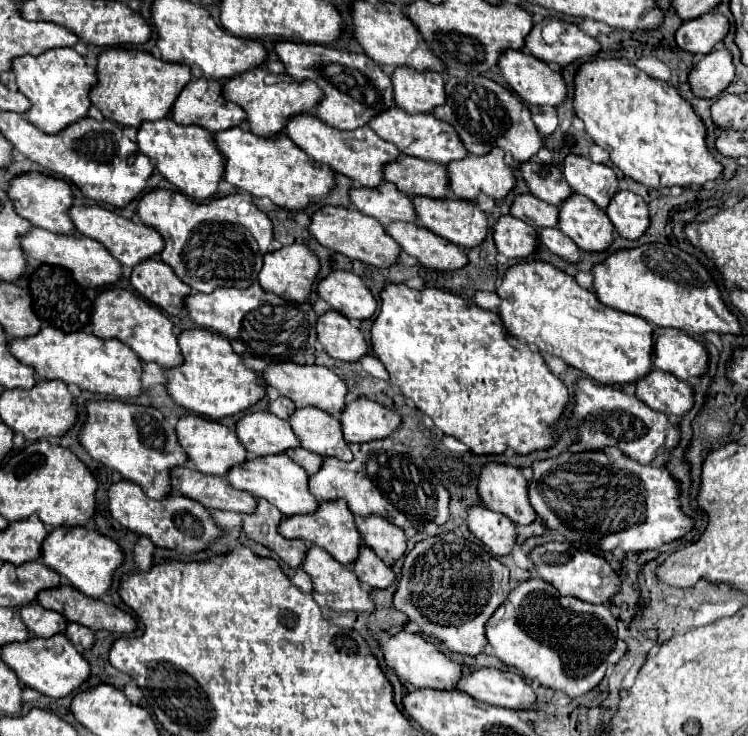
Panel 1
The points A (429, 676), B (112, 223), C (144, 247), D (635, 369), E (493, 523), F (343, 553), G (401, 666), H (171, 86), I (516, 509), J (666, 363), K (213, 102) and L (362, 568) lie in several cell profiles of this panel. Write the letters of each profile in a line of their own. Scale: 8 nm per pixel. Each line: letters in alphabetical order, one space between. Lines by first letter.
A G
B C
D
E
F
H
I
J
K
L

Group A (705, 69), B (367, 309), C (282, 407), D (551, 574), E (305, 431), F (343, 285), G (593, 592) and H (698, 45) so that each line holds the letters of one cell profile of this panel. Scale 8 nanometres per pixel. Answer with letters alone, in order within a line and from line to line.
A
B F
C
D G
E
H

